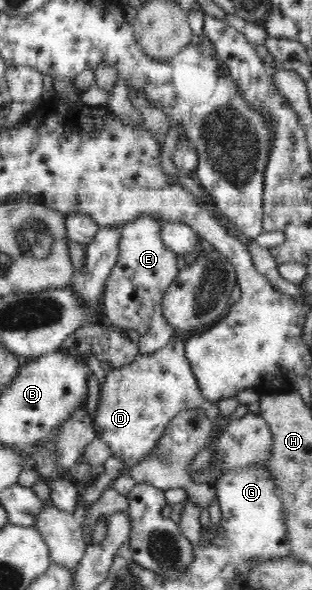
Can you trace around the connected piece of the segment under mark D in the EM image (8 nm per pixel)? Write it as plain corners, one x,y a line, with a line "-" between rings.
175,335
170,343
150,356
138,352
128,366
110,368
103,383
92,427
96,431
95,438
108,443
112,455
120,457
126,468
151,453
168,422
182,410
201,408
212,423
220,422
221,418
227,419
221,416
216,402
202,396
185,357
185,338
180,335

